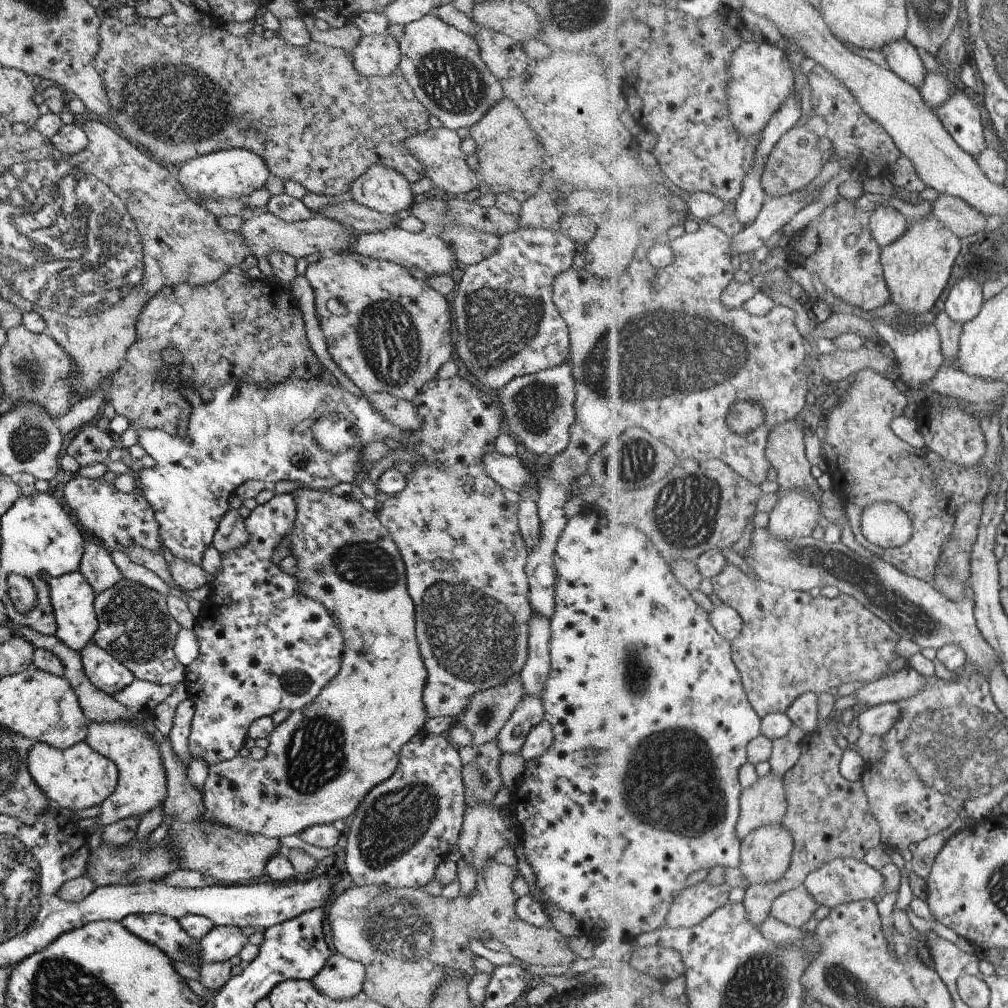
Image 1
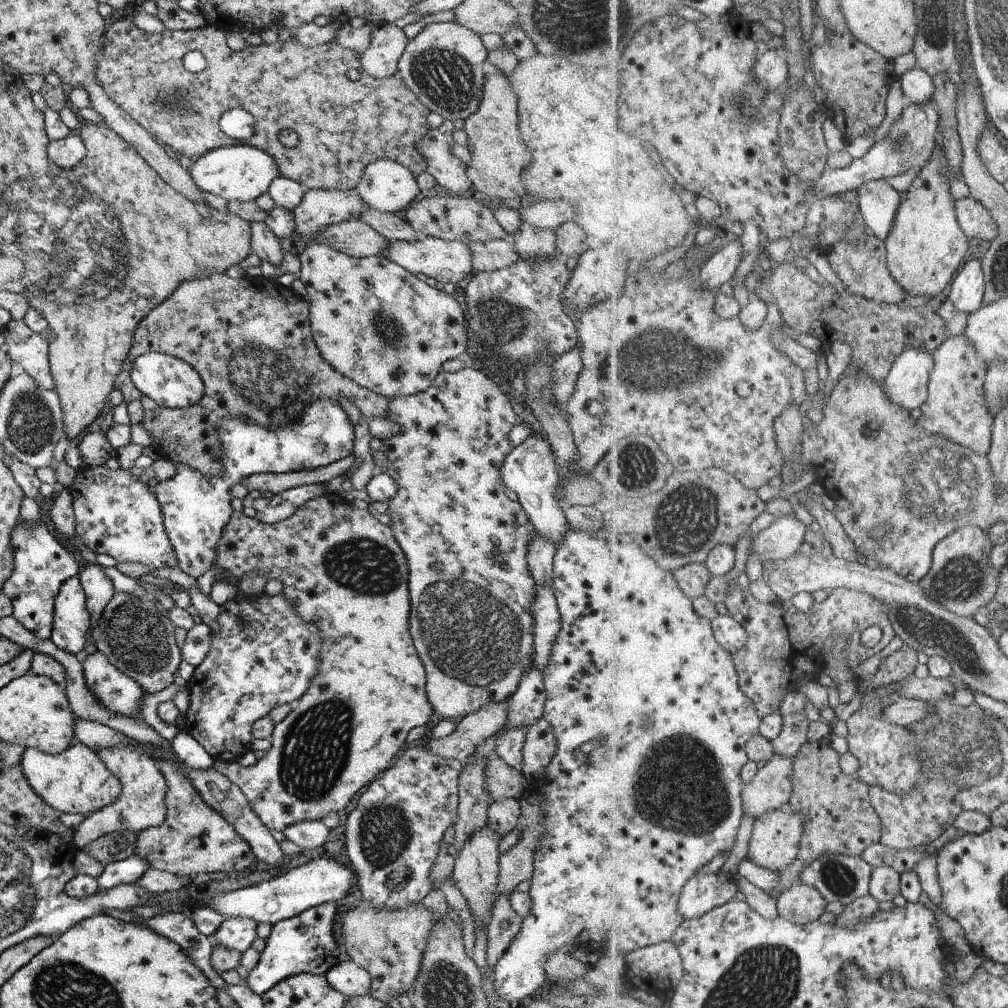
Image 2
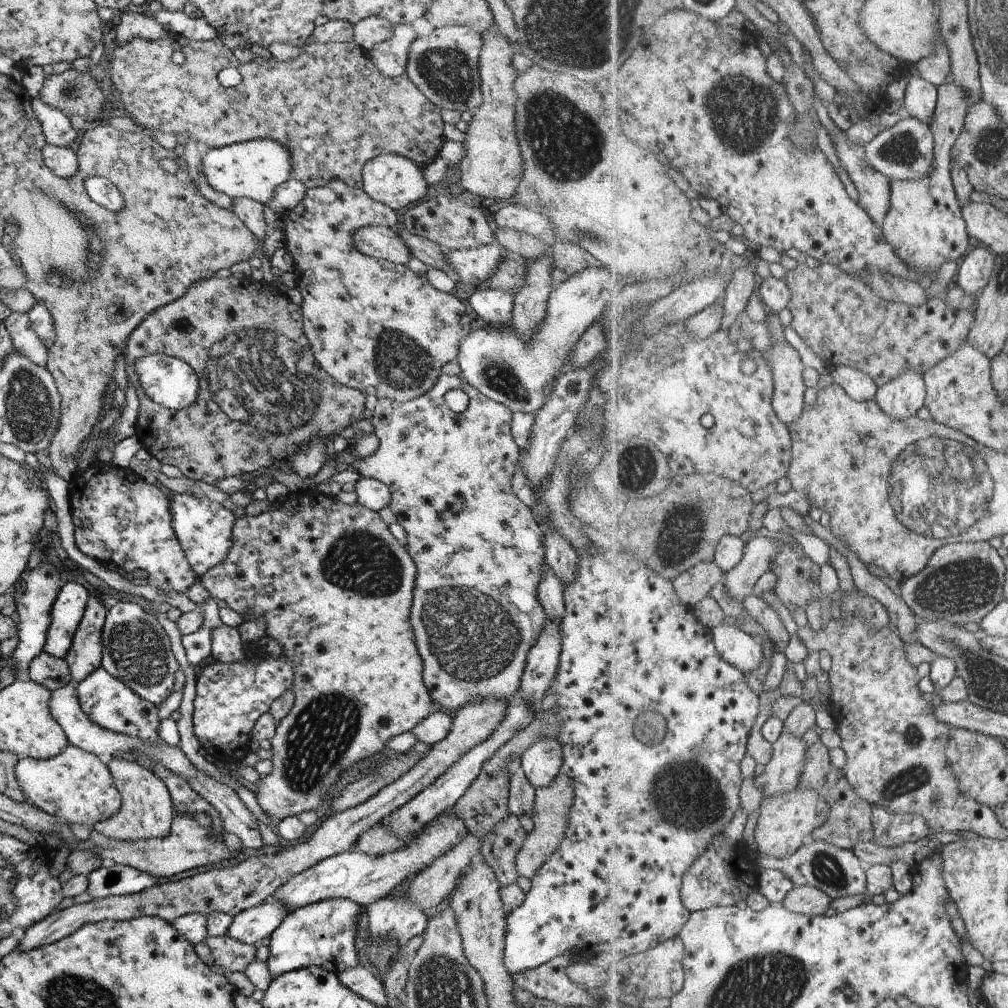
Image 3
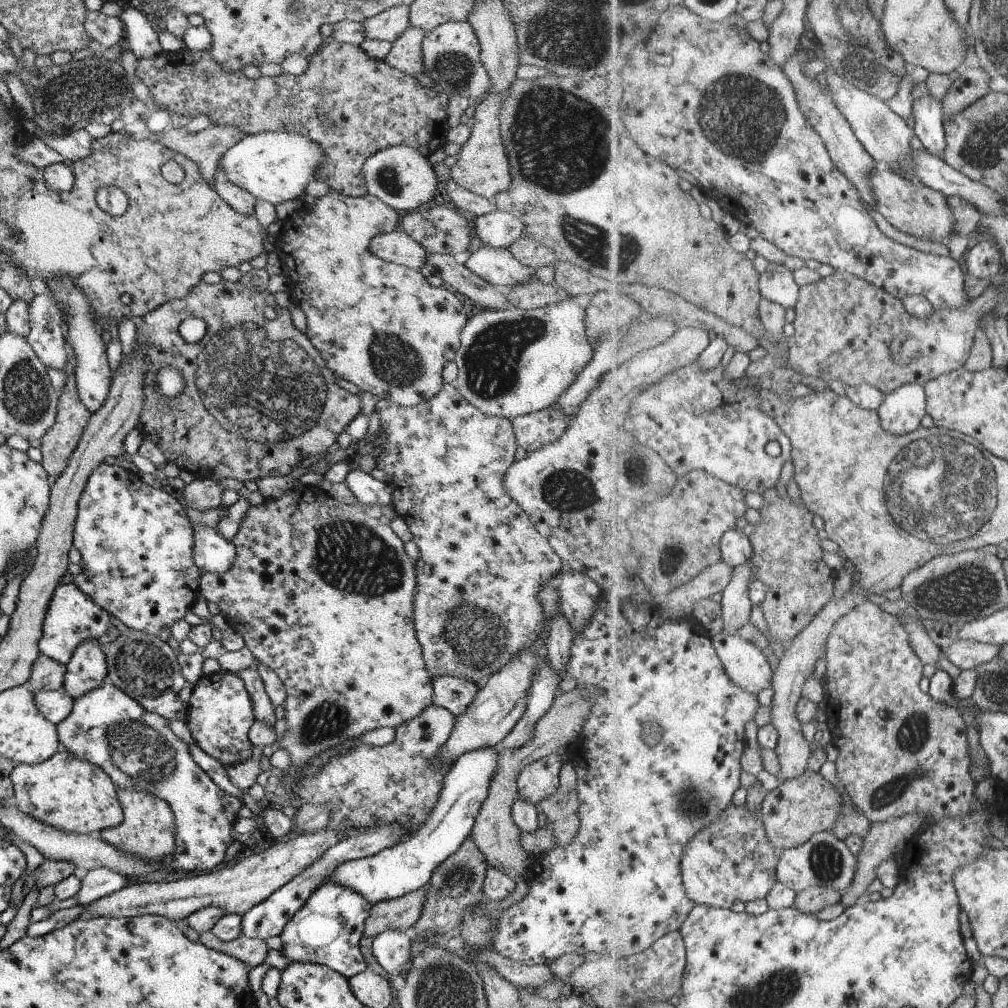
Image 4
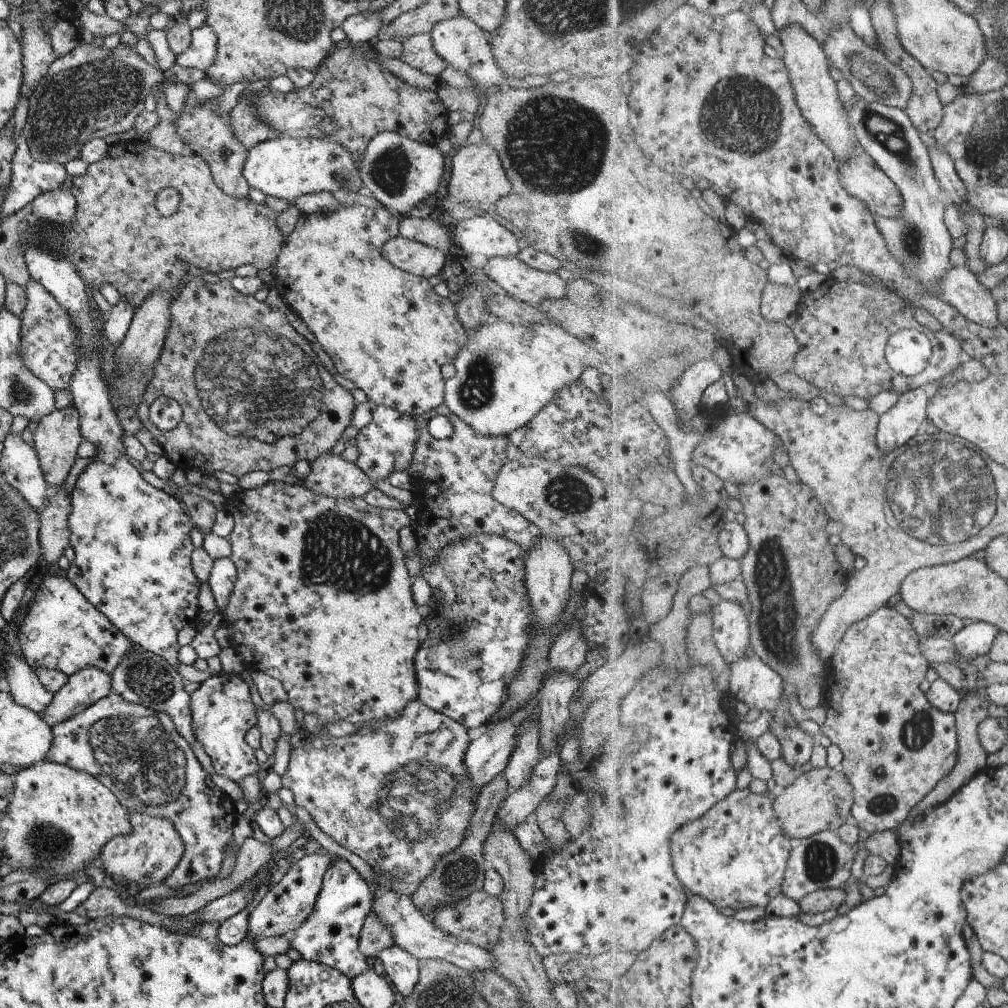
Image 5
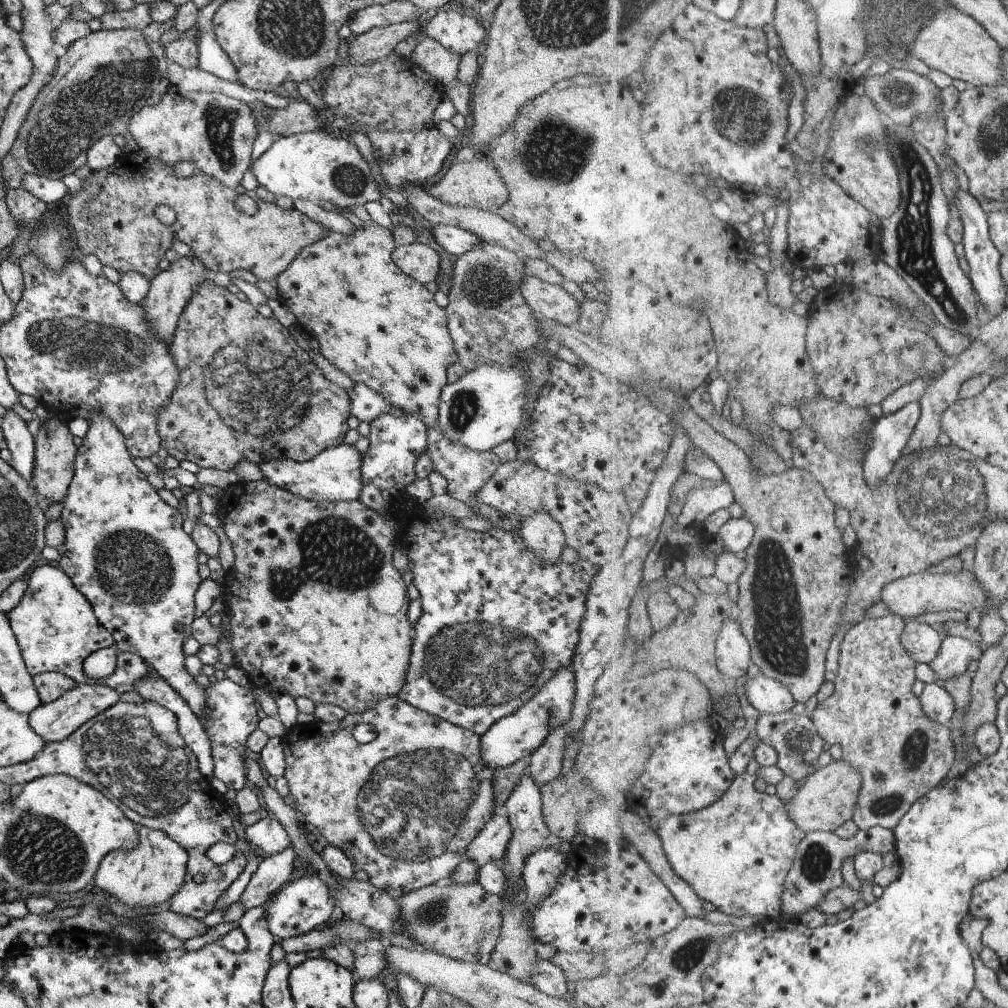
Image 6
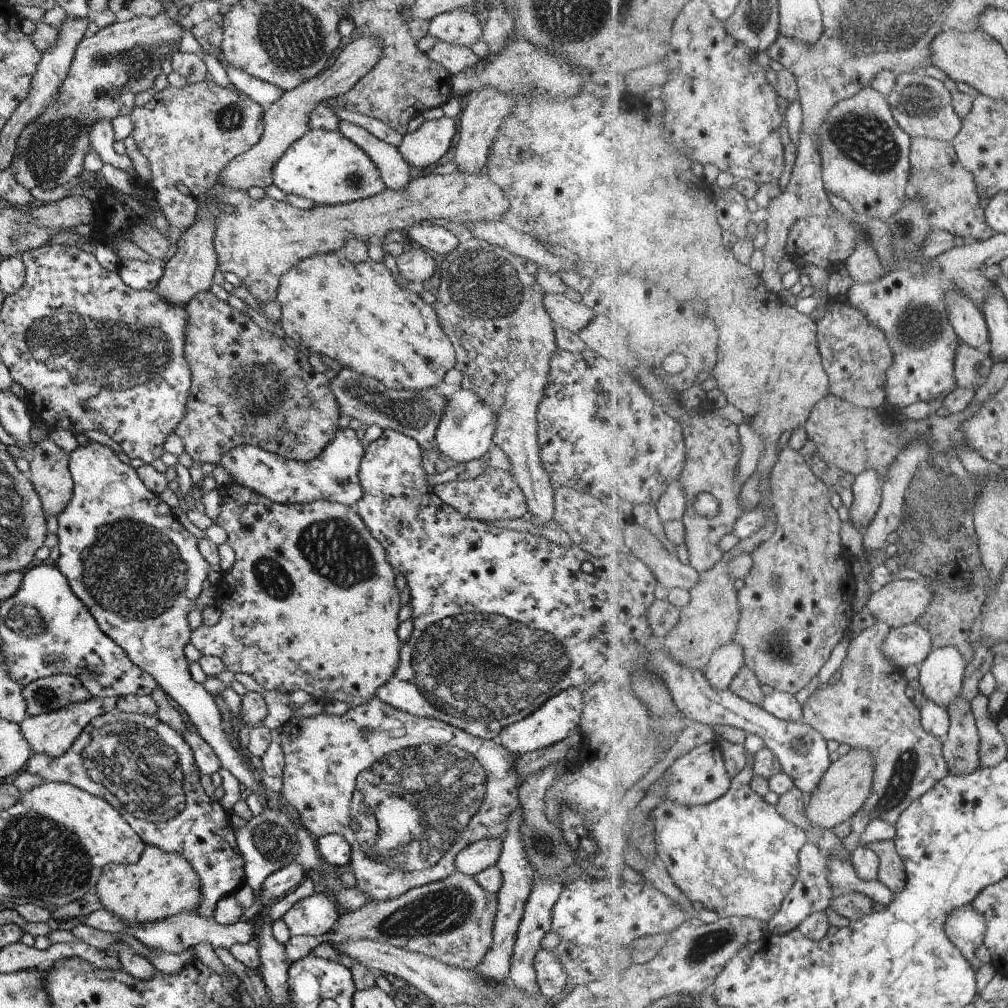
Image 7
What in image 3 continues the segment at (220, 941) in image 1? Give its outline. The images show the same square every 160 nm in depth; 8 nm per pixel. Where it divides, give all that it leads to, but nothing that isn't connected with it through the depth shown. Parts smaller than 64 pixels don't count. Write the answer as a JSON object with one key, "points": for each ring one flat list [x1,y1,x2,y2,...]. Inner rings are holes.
{"points":[[269,898,254,907,242,910,239,914,232,917,226,935,245,944,257,944,260,942,261,938,267,938,267,936,270,936,273,930,281,924,281,921,285,918,288,911,289,910,283,905,280,905,275,898]]}

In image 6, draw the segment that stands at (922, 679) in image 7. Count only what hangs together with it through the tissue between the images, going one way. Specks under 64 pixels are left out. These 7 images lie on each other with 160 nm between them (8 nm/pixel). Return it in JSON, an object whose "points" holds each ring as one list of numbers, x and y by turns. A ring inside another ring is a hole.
{"points":[[962,637,943,638,939,654,929,664,936,682,945,686,945,682,955,677,967,676,969,664,979,661,983,656,983,644,969,642]]}

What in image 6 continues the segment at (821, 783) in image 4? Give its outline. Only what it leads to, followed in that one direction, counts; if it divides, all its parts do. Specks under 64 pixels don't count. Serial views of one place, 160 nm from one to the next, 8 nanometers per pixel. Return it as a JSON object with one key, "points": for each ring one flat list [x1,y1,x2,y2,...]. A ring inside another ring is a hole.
{"points":[[845,759,833,760,801,783,797,796,787,804,789,814,807,834,815,831,833,833,853,820,863,784,864,778,859,769]]}

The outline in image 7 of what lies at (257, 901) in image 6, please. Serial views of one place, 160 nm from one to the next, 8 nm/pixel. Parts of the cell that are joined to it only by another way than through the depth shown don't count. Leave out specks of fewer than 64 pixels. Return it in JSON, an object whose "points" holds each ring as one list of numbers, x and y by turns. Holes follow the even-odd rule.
{"points":[[295,862,288,864,272,872,263,880,255,898,260,899,262,904,268,904,269,900,281,898,285,892,292,891,303,878,305,876,301,865]]}

